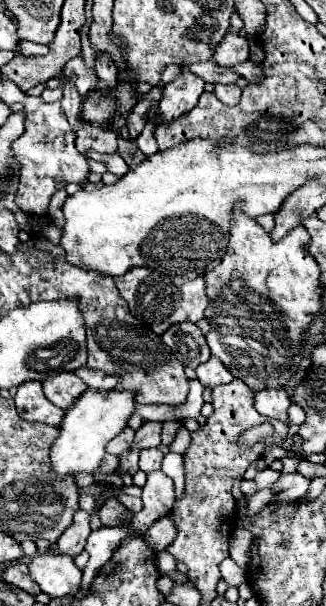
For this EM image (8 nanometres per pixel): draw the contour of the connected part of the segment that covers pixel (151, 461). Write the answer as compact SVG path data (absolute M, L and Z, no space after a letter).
M144 449L140 453L140 471L144 471L146 475L152 471L158 471L162 467L162 459L164 459L164 453L160 449Z

